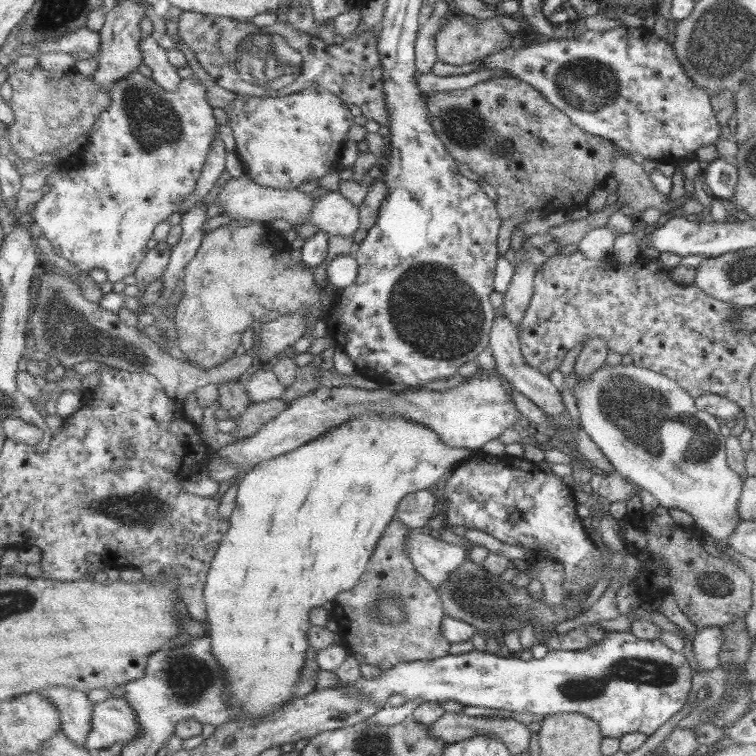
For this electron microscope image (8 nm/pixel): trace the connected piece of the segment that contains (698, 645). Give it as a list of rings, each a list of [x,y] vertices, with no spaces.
[[[719,627],[697,629],[692,639],[692,652],[697,662],[697,672],[711,671],[719,665],[718,654],[722,643]]]

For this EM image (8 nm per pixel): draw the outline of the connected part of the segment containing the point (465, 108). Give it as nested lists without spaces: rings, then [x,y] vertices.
[[[515,77],[487,79],[461,90],[435,91],[429,95],[427,105],[430,123],[450,155],[481,175],[495,190],[495,208],[503,220],[518,214],[535,218],[542,210],[569,212],[585,208],[592,190],[603,187],[604,181],[611,175],[615,146],[600,136],[583,132],[547,102],[541,92]]]

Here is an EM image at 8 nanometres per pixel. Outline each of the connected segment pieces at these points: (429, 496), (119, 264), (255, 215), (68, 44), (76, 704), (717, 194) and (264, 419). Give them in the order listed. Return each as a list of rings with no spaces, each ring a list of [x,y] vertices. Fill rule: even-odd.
[[[418,490],[405,496],[399,503],[394,521],[406,524],[410,528],[427,527],[435,516],[438,501],[438,490]]]
[[[135,71],[127,79],[117,81],[110,91],[112,92],[111,106],[103,112],[98,118],[98,122],[94,124],[89,132],[89,140],[81,145],[81,150],[83,150],[83,158],[81,158],[83,174],[77,174],[75,180],[71,178],[71,182],[69,182],[69,176],[58,176],[56,172],[51,173],[46,178],[47,183],[50,184],[50,189],[36,202],[33,210],[36,224],[40,226],[44,236],[51,242],[52,248],[58,256],[66,258],[71,264],[83,271],[93,270],[94,268],[103,269],[107,273],[108,281],[115,283],[121,282],[126,276],[136,275],[140,265],[146,258],[146,254],[149,252],[147,242],[154,238],[157,225],[167,220],[169,216],[180,213],[182,202],[188,196],[191,197],[194,194],[220,125],[217,124],[217,120],[213,116],[213,108],[211,108],[209,98],[207,98],[207,88],[196,75],[182,80],[181,85],[177,87],[175,92],[167,92],[153,80],[152,76],[147,78],[147,76]]]
[[[249,175],[231,177],[221,188],[217,200],[223,206],[225,215],[234,216],[235,219],[249,219],[262,222],[287,222],[292,225],[300,224],[306,220],[316,207],[316,199],[307,189],[271,188],[257,184]]]
[[[80,28],[75,32],[64,34],[57,40],[44,40],[34,46],[41,53],[48,52],[88,52],[97,57],[101,48],[101,35],[90,28]]]
[[[52,686],[35,690],[40,699],[58,706],[64,733],[72,738],[77,747],[85,747],[92,729],[94,704],[87,692],[66,686]]]
[[[714,159],[702,172],[704,197],[714,197],[726,203],[732,198],[736,185],[736,168],[723,161]]]
[[[281,399],[269,400],[263,403],[251,402],[247,412],[243,413],[239,419],[233,419],[233,422],[237,422],[238,429],[231,435],[237,438],[253,436],[267,423],[275,420],[277,415],[287,410],[287,406],[288,403]]]

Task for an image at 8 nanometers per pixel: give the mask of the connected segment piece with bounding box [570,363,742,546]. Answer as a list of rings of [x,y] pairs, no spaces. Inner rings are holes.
[[[633,363],[601,365],[586,381],[570,383],[570,388],[579,413],[579,427],[587,433],[619,475],[647,490],[662,511],[677,508],[687,512],[693,518],[693,527],[698,533],[706,532],[715,543],[729,546],[727,537],[741,520],[736,508],[742,481],[727,466],[725,433],[714,417],[695,408],[694,399],[674,380]]]

